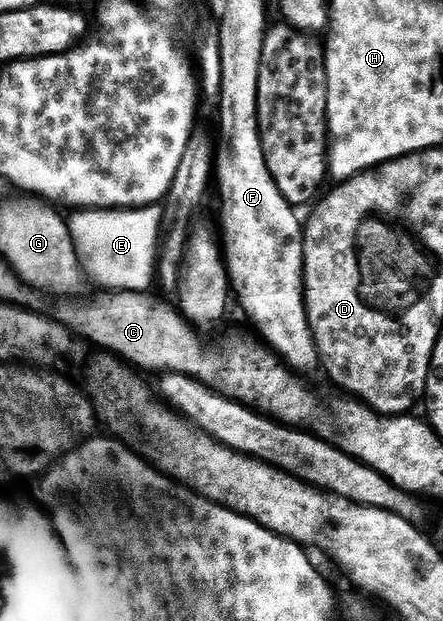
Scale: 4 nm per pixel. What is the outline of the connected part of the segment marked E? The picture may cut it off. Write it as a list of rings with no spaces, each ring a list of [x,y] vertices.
[[[150,205],[139,208],[110,208],[110,209],[85,209],[76,212],[77,215],[70,218],[70,231],[73,242],[83,252],[84,258],[94,269],[93,273],[97,277],[105,279],[109,287],[117,289],[116,291],[143,293],[154,283],[158,258],[161,250],[161,240],[163,237],[164,226],[164,208],[159,205]]]

